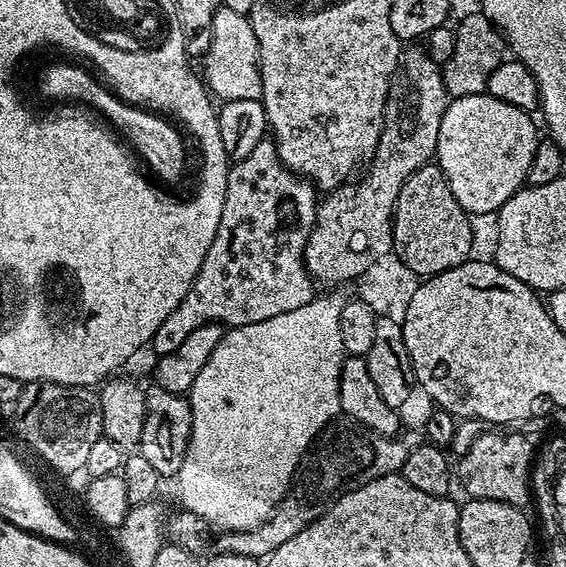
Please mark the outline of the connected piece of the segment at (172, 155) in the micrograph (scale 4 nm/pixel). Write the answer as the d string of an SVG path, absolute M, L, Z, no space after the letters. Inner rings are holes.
M61 62L49 65L39 76L39 88L47 98L65 100L61 102L77 100L85 104L92 103L114 125L111 126L128 142L128 145L137 150L136 155L139 158L141 156L163 181L175 182L182 176L185 168L182 133L166 117L126 103L110 92L98 77L93 78L85 69L73 64Z

